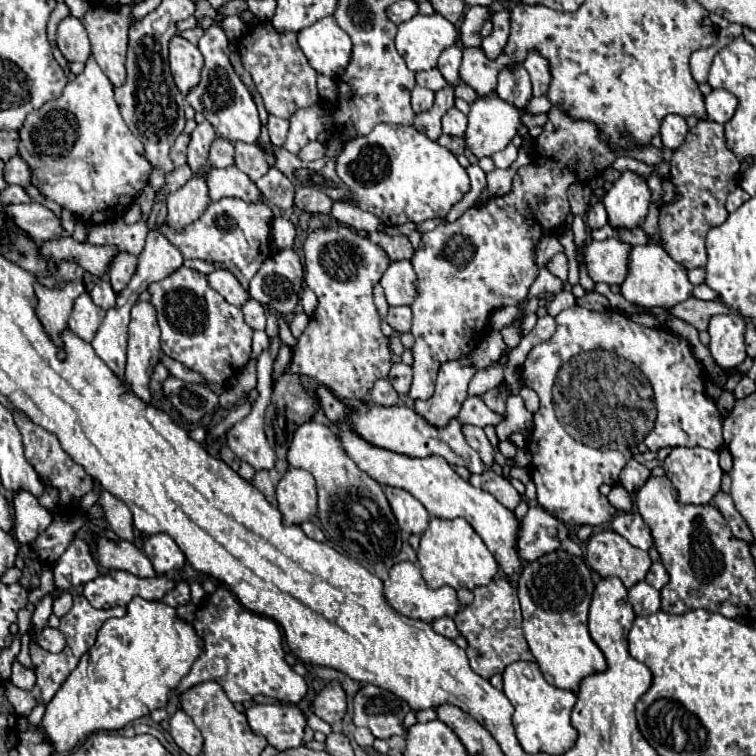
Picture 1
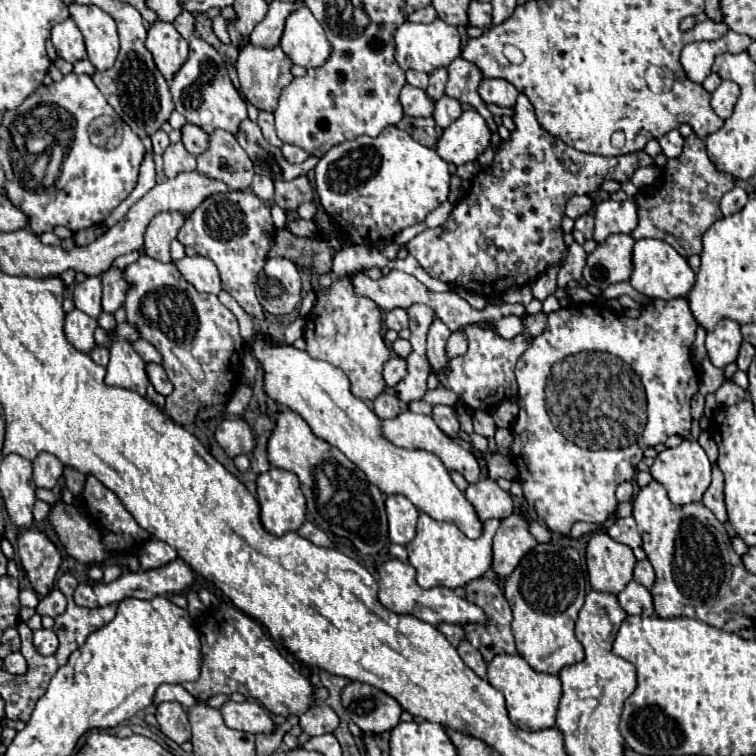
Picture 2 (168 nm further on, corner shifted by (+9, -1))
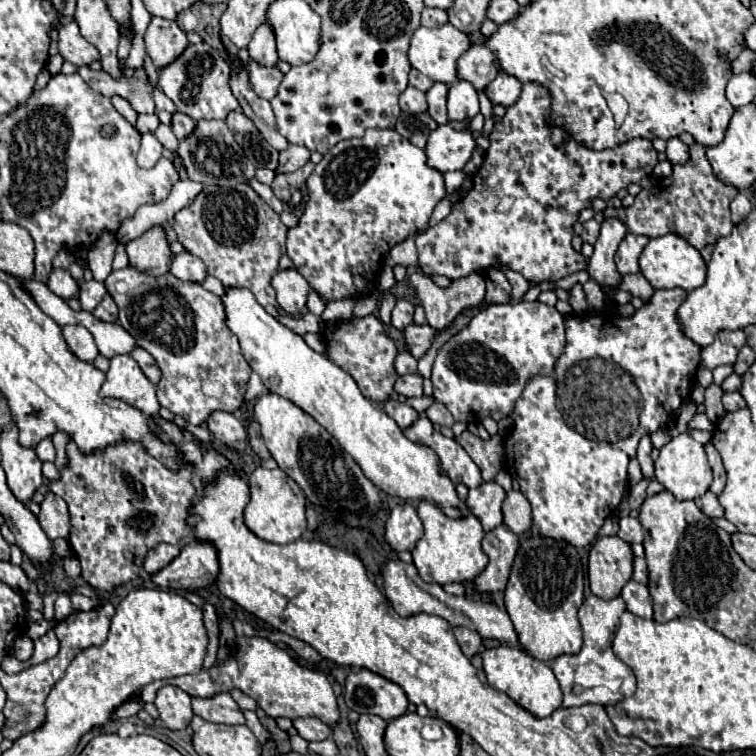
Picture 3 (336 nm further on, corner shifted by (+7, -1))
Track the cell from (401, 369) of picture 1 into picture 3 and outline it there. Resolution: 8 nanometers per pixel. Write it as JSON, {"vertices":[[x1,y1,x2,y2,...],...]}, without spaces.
{"vertices":[[401,351,395,359,395,369,399,375,407,375,407,373,415,373,417,371,417,359,409,353,409,351]]}

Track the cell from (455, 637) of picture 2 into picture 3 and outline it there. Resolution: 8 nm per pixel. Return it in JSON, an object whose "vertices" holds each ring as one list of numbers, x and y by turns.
{"vertices":[[455,627,455,639,457,639,461,651,463,651,469,659,475,657,477,653,481,653,481,649,483,649,483,639,481,639,481,635,475,633,475,631,471,631,471,629,467,629,467,627]]}

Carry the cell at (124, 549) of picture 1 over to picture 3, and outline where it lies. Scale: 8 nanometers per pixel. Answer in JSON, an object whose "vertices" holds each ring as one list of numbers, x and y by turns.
{"vertices":[[47,491,43,501,41,501,39,523,41,523,41,527,43,527,43,531,47,533,49,539,57,539,57,537,67,539,69,537,71,523,69,523,67,505,61,497,57,497,51,491]]}

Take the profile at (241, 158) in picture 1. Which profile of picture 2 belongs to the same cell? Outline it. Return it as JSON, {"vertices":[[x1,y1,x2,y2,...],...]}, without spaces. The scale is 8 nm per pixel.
{"vertices":[[217,129,209,135,209,149,197,157,197,171,221,179,229,189,245,191,253,179,253,163,235,135]]}

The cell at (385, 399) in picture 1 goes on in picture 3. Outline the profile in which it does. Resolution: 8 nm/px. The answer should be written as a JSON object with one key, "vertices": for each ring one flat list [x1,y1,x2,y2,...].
{"vertices":[[395,397,385,403,385,413,387,413,391,419,395,419,395,423,397,423,401,429,411,427,411,425,417,421,417,417,419,417,419,413,417,413,413,407,397,401]]}

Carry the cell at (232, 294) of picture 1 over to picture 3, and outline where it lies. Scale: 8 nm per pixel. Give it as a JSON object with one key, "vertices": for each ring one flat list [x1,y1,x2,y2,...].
{"vertices":[[187,251,179,253,179,255,173,255,171,259,171,265,169,265,169,271,183,279,183,281,197,281,201,283,205,277,207,277,207,269,203,265,203,261]]}

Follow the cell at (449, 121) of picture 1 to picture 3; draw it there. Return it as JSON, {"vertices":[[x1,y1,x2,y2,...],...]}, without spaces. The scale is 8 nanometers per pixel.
{"vertices":[[455,81,449,87,447,95,447,109,449,109,449,119,451,121,465,121,473,119,479,113,479,97,477,89,469,81]]}

